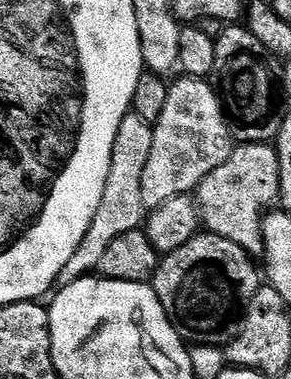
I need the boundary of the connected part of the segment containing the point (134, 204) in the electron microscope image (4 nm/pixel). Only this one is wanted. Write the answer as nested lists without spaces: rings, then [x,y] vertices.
[[[135,112],[128,113],[117,127],[117,139],[113,139],[113,159],[109,163],[109,179],[105,183],[105,195],[97,215],[81,239],[81,247],[73,251],[73,259],[63,268],[62,280],[70,283],[94,274],[99,268],[105,250],[111,246],[125,231],[140,228],[145,221],[145,210],[141,203],[141,174],[145,172],[145,163],[149,163],[149,151],[153,151],[152,122],[141,119]]]

